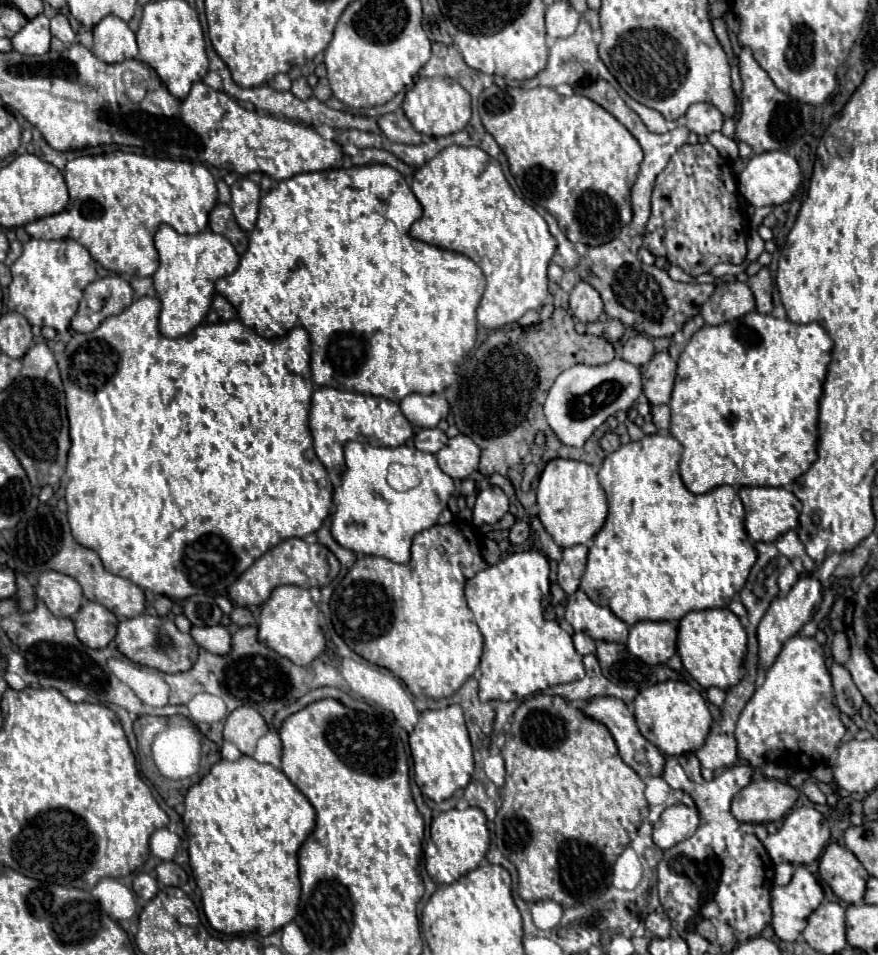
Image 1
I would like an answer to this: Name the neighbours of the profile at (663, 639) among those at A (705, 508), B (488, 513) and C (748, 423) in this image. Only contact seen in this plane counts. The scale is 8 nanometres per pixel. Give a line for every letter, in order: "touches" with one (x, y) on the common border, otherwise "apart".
A: touches (654, 620)
B: apart
C: apart

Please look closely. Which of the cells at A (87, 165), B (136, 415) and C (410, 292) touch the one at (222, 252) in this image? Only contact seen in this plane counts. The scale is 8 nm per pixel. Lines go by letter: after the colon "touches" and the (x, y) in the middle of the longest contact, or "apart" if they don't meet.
A: touches (176, 232)
B: touches (158, 323)
C: touches (226, 275)

